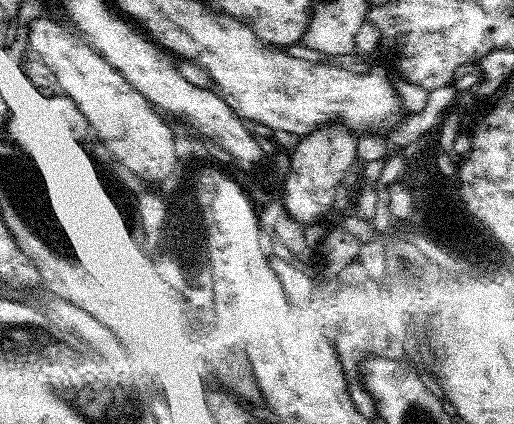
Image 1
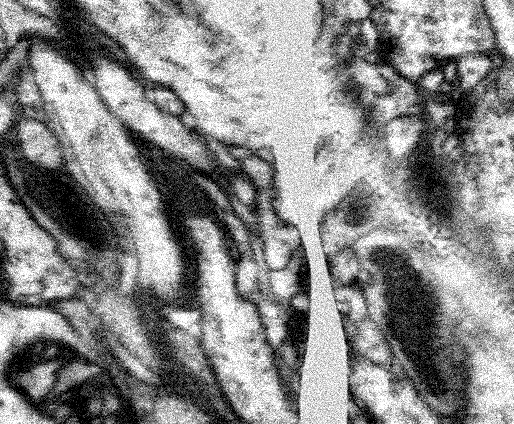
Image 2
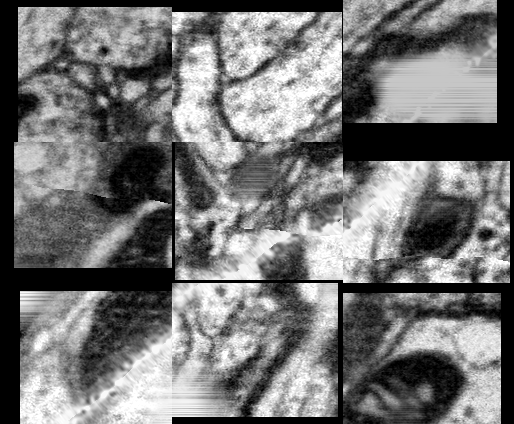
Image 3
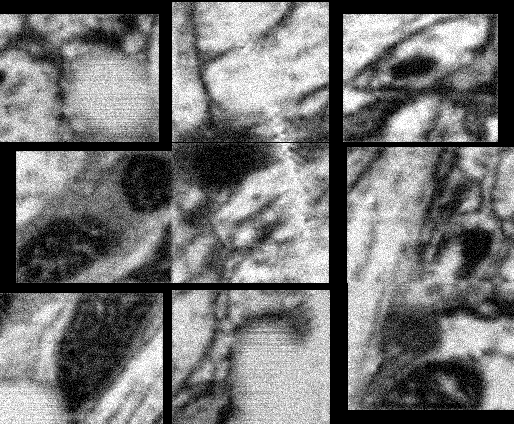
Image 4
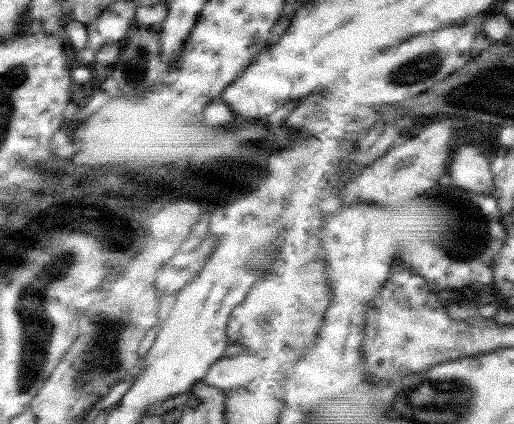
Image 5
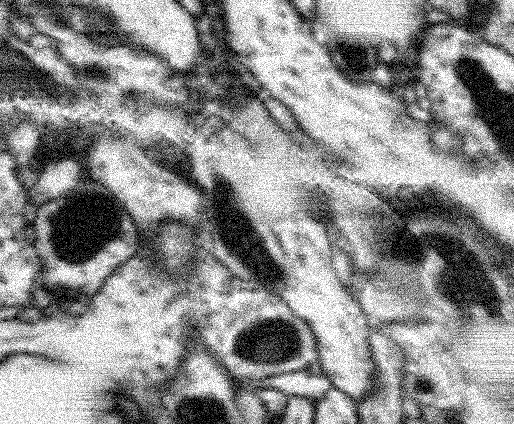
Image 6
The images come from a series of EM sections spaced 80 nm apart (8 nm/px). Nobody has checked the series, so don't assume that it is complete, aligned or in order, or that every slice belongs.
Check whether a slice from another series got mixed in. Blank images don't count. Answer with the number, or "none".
none

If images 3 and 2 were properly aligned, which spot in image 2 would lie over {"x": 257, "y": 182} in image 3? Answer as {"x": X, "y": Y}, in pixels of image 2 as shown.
{"x": 273, "y": 199}

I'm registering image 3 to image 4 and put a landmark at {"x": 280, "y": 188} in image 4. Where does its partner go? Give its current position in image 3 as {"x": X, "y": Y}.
{"x": 306, "y": 206}

